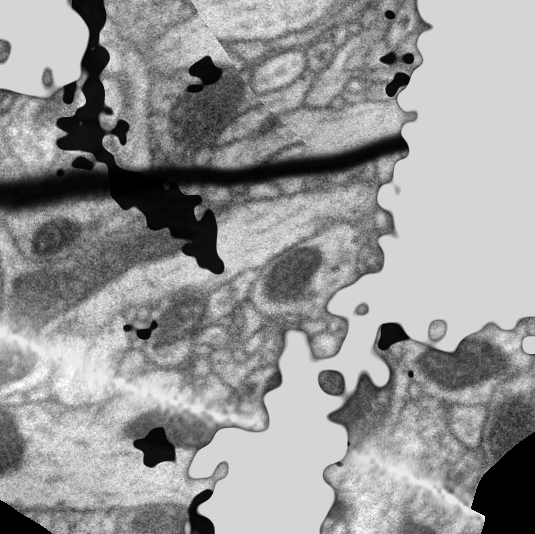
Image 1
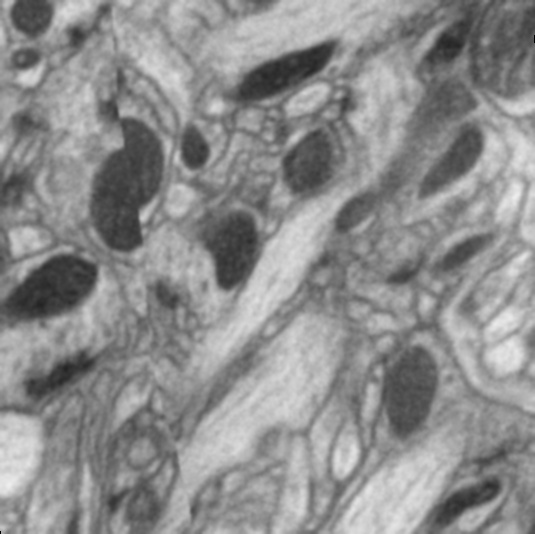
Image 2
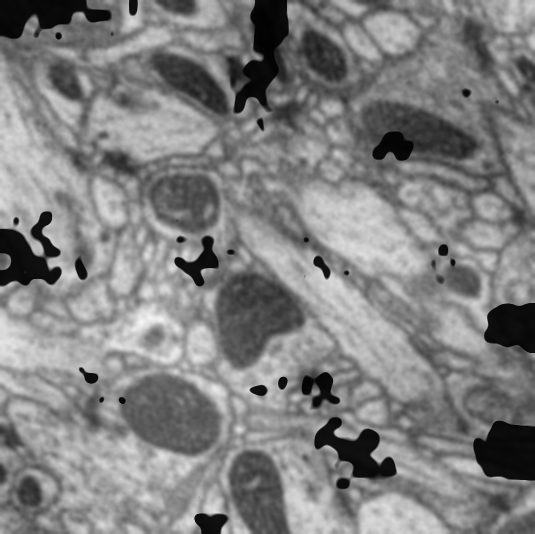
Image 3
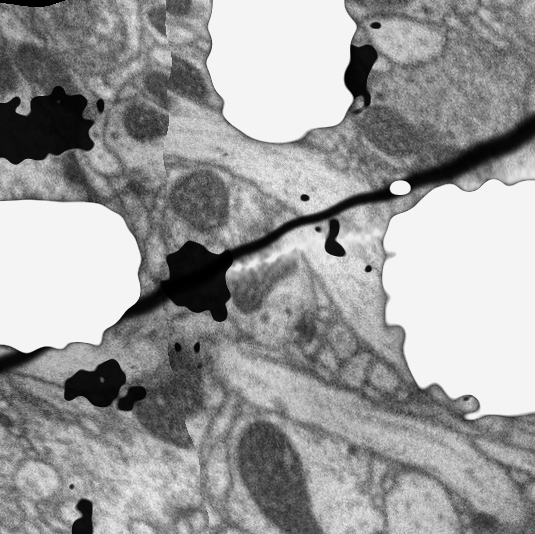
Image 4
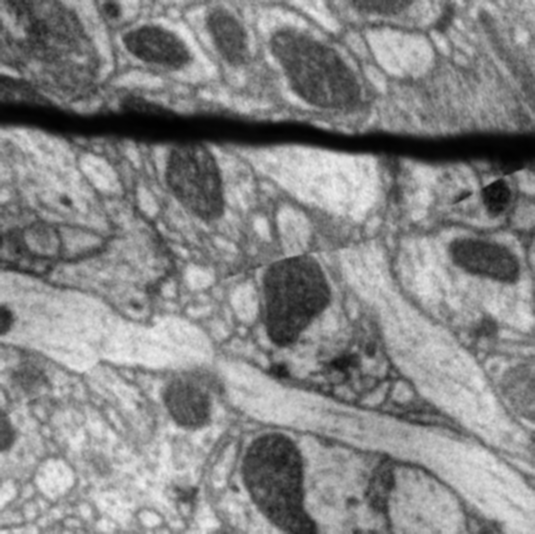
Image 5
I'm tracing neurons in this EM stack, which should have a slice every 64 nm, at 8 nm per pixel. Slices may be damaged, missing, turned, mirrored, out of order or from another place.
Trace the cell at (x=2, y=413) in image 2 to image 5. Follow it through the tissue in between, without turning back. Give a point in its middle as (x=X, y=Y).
(x=428, y=522)

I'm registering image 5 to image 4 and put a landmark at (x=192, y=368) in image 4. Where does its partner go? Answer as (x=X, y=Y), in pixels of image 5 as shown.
(x=216, y=389)

